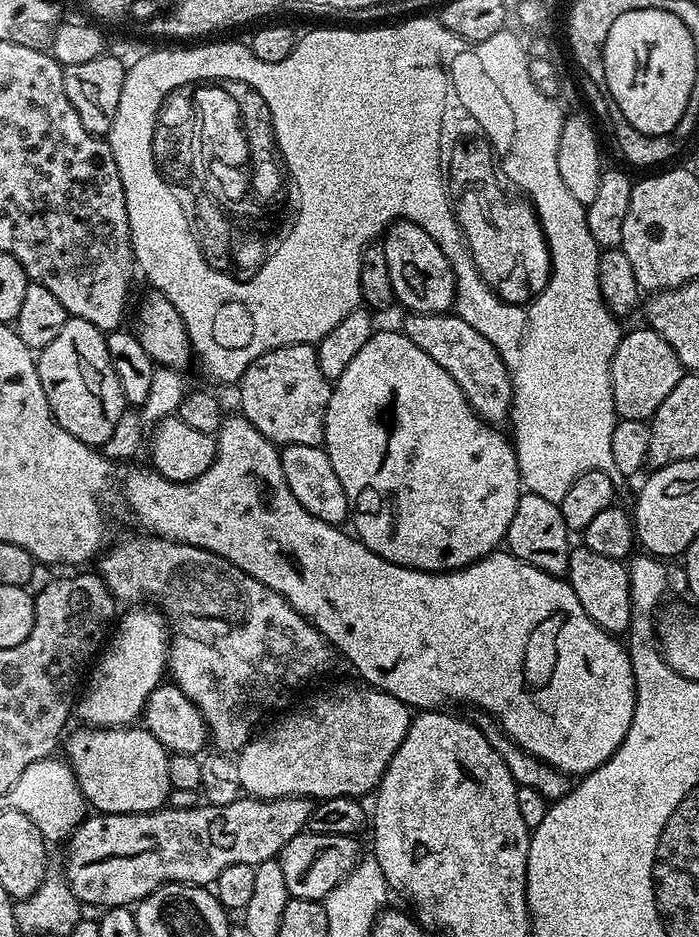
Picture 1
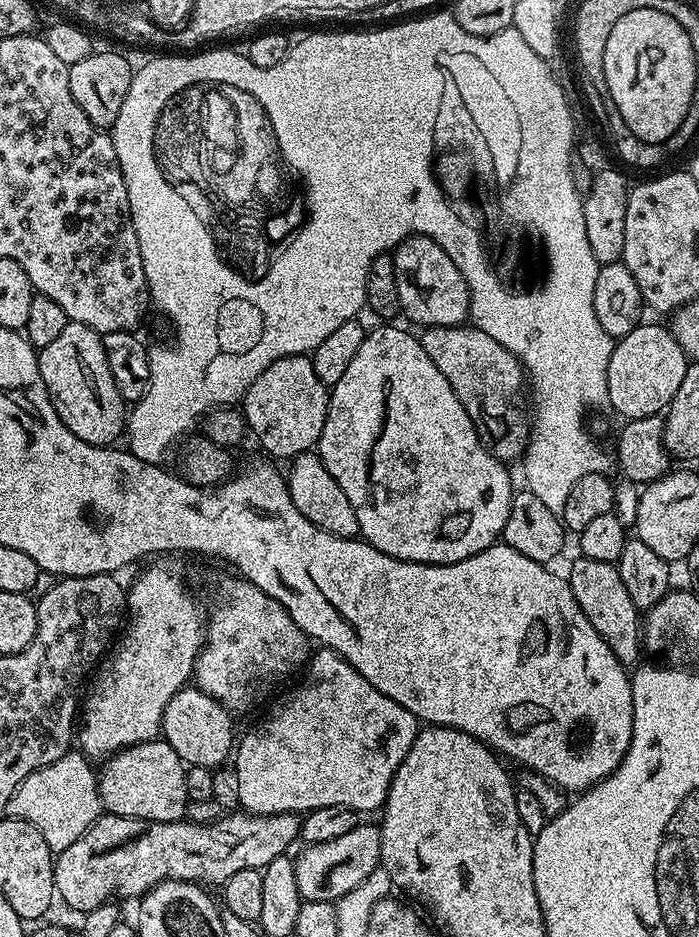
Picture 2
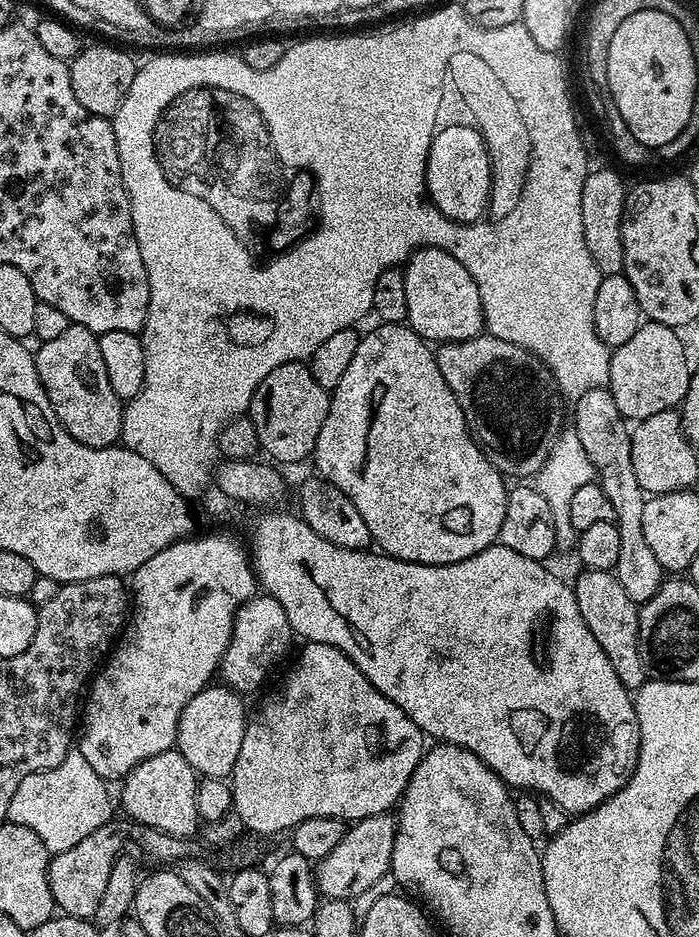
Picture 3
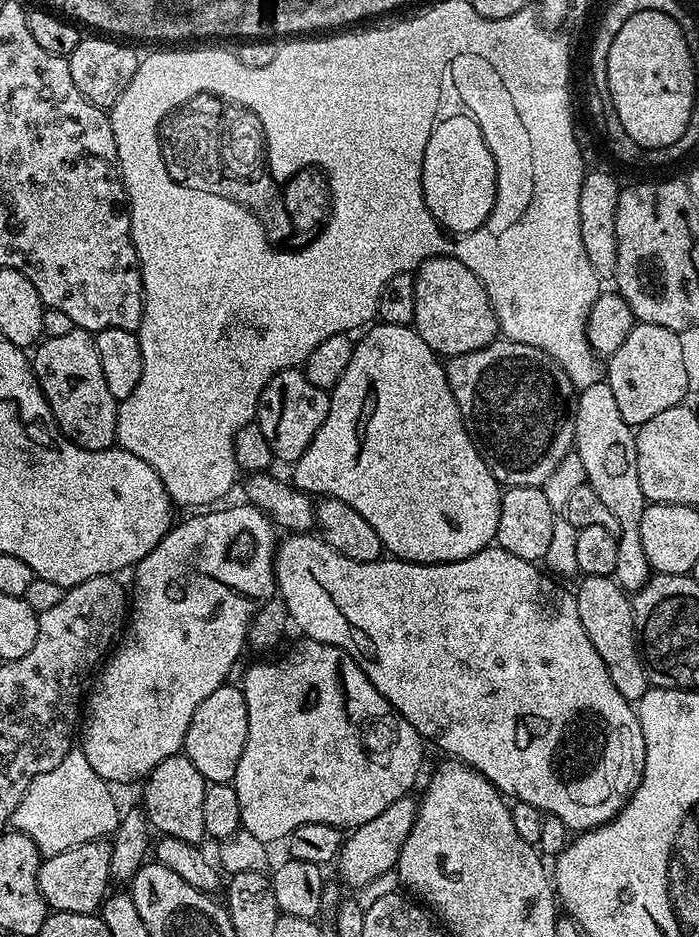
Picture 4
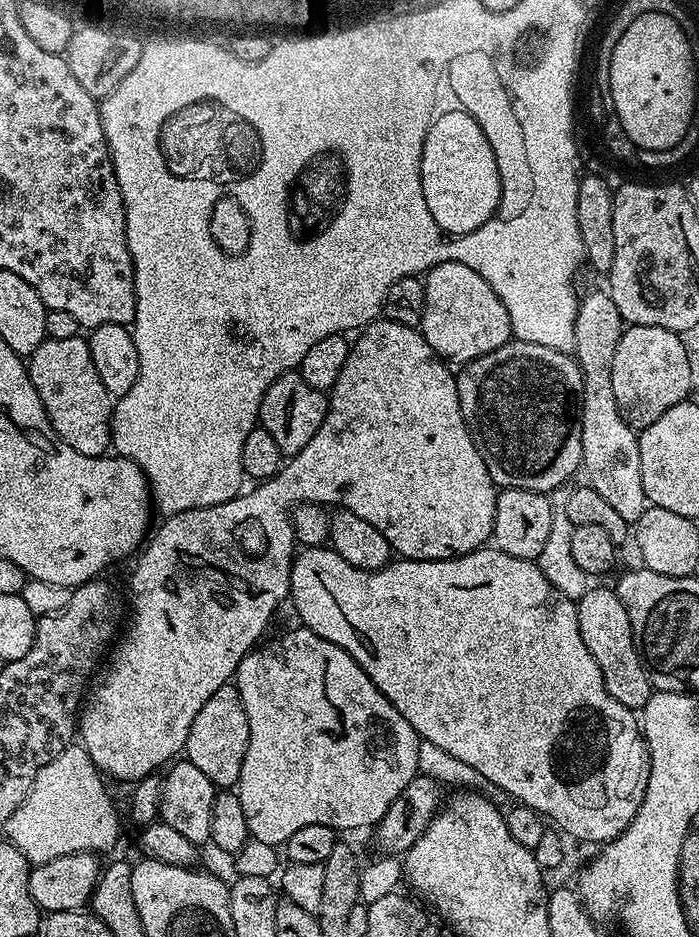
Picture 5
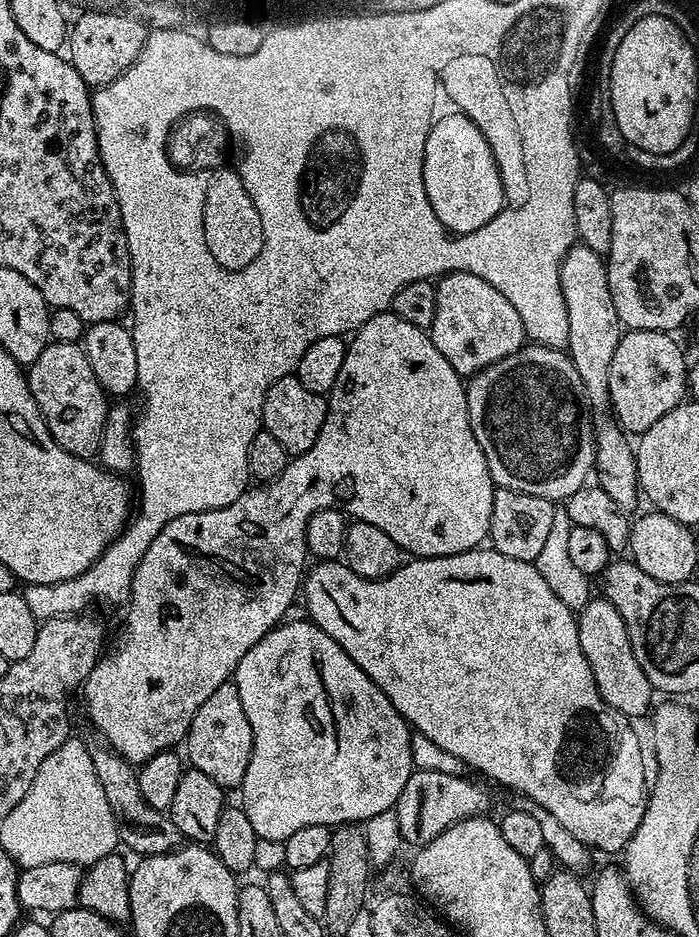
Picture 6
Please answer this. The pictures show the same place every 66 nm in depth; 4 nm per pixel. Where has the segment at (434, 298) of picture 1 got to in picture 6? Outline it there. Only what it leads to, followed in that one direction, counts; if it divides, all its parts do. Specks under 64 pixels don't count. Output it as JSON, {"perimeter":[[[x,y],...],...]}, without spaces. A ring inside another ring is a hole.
{"perimeter":[[[449,272],[447,276],[441,276],[435,281],[436,286],[436,309],[434,310],[434,322],[430,329],[430,335],[434,346],[454,366],[454,370],[461,378],[471,378],[477,372],[481,372],[486,366],[506,358],[510,354],[517,352],[519,348],[525,347],[526,337],[522,318],[518,318],[518,310],[510,306],[510,302],[490,282],[482,282],[469,272]]]}

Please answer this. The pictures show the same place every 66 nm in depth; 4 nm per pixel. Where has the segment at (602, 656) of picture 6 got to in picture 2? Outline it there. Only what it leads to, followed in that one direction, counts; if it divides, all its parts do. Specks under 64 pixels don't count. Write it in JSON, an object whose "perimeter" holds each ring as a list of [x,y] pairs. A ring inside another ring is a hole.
{"perimeter":[[[580,556],[572,564],[572,569],[566,572],[570,590],[574,590],[574,598],[586,614],[590,626],[598,630],[602,642],[614,650],[620,663],[625,666],[636,666],[642,657],[642,616],[630,602],[630,594],[626,591],[626,582],[622,582],[622,574],[618,574],[615,564],[610,562],[594,562],[594,558]]]}

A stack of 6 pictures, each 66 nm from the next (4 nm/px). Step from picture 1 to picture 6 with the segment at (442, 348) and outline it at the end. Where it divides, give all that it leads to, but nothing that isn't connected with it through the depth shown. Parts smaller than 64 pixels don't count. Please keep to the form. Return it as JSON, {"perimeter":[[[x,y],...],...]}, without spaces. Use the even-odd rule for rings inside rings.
{"perimeter":[[[535,342],[519,348],[514,354],[486,366],[481,372],[477,372],[466,384],[466,406],[470,414],[470,430],[474,430],[474,438],[478,438],[478,446],[482,446],[482,454],[486,454],[486,466],[492,475],[492,483],[496,488],[509,488],[522,494],[534,494],[538,498],[546,498],[553,502],[567,501],[574,490],[585,487],[584,480],[593,471],[596,463],[596,445],[594,443],[594,424],[588,421],[588,412],[584,409],[583,400],[586,399],[584,383],[578,378],[578,370],[574,370],[574,362],[568,356],[567,351],[558,348],[548,348],[544,344]]]}

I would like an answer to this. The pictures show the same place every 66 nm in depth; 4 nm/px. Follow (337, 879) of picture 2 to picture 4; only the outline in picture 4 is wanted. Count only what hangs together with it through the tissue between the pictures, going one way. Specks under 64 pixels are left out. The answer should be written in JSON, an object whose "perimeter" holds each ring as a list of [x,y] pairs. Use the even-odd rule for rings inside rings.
{"perimeter":[[[406,795],[398,798],[398,802],[390,802],[390,806],[386,806],[386,810],[378,814],[378,818],[370,818],[370,822],[347,833],[340,854],[334,861],[334,868],[340,871],[338,880],[341,885],[349,884],[353,890],[359,890],[374,882],[378,874],[386,874],[395,869],[402,846],[416,821],[418,804],[412,799],[411,795]]]}

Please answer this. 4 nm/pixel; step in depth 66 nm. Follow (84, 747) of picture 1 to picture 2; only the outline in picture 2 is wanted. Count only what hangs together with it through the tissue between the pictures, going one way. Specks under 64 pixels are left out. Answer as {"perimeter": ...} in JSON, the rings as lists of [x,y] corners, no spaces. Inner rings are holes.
{"perimeter":[[[163,738],[121,748],[119,752],[109,755],[106,763],[108,765],[104,769],[101,767],[98,772],[100,802],[105,813],[149,822],[174,822],[183,820],[189,815],[190,801],[186,794],[186,778],[184,777],[186,765],[178,758],[178,754],[174,754],[174,746],[167,744]]]}

